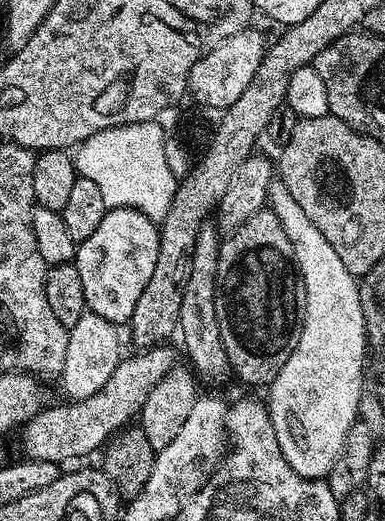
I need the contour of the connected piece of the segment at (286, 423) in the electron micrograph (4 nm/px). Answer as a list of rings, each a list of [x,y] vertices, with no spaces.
[[[275,179],[268,184],[267,205],[281,221],[285,239],[289,239],[301,282],[303,326],[293,355],[285,359],[285,367],[277,371],[277,379],[270,383],[271,394],[265,397],[265,404],[285,463],[297,475],[323,479],[342,456],[346,435],[359,416],[359,401],[365,396],[363,361],[365,365],[369,350],[359,281],[341,263],[329,239],[317,231],[297,199],[289,195],[289,187],[283,181]]]

